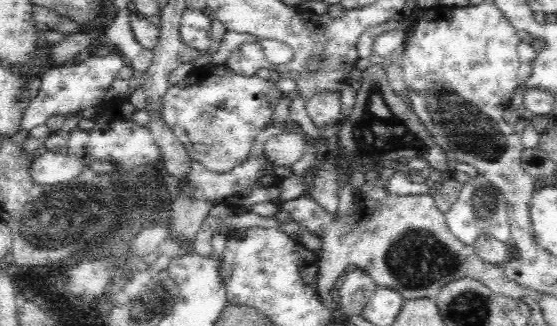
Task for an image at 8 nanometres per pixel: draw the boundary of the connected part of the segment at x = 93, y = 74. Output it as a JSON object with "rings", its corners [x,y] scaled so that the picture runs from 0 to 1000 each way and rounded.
{"rings":[[[201,153],[192,175],[162,172],[156,187],[138,199],[113,199],[90,212],[74,248],[70,288],[41,350],[36,399],[52,405],[65,390],[83,383],[93,359],[113,356],[115,365],[124,365],[126,356],[145,350],[153,334],[178,331],[187,319],[194,273],[214,236],[212,227],[223,199],[214,163]]]}

